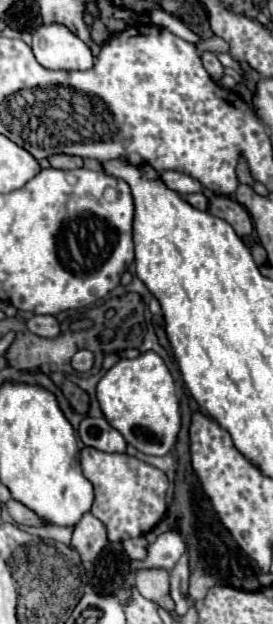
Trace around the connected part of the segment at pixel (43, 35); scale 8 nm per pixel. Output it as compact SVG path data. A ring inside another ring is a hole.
M60 24L40 26L32 38L32 50L48 70L88 70L94 66L90 48Z

